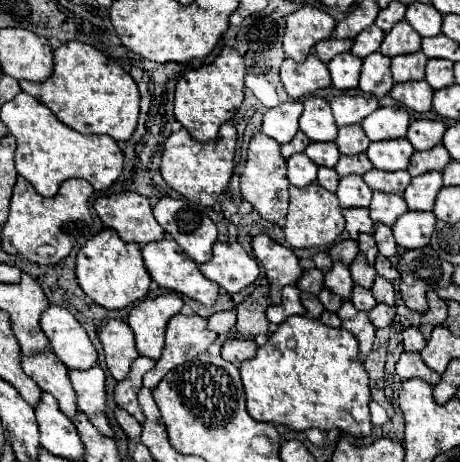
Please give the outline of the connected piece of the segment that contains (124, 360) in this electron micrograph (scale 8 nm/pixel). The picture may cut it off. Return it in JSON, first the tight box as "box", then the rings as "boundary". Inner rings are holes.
{"box":[97,320,139,382],"boundary":[[[103,320],[97,326],[97,336],[105,350],[105,360],[111,376],[119,382],[129,374],[131,362],[139,356],[129,324],[121,320]]]}

